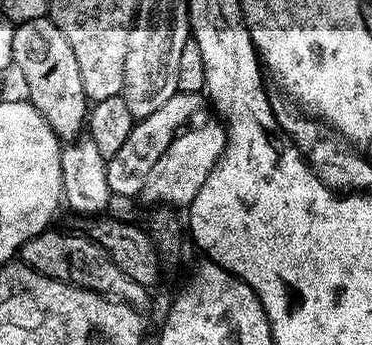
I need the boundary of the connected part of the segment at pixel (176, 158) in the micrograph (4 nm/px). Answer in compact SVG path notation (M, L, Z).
M196 121L174 135L169 148L162 153L161 158L150 169L145 179L145 186L141 193L142 200L159 202L163 208L190 207L191 201L201 192L201 184L209 180L209 172L219 163L227 148L227 126L222 121Z

